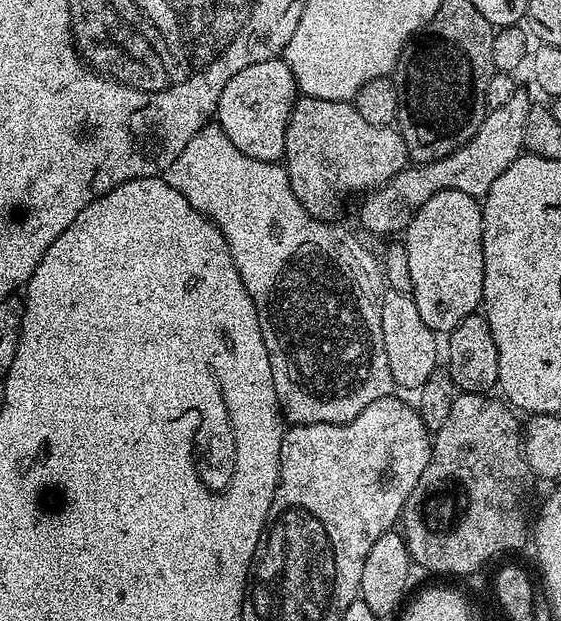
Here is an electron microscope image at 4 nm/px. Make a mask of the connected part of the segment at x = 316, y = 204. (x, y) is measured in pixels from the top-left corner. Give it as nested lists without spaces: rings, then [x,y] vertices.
[[[300,95],[296,99],[289,114],[283,160],[297,202],[301,202],[303,209],[316,220],[324,222],[336,219],[335,215],[338,214],[346,196],[351,196],[354,192],[359,192],[358,194],[374,192],[409,164],[405,138],[401,138],[398,128],[394,126],[382,128],[365,122],[365,118],[361,118],[361,114],[355,109],[354,103],[305,95]]]

